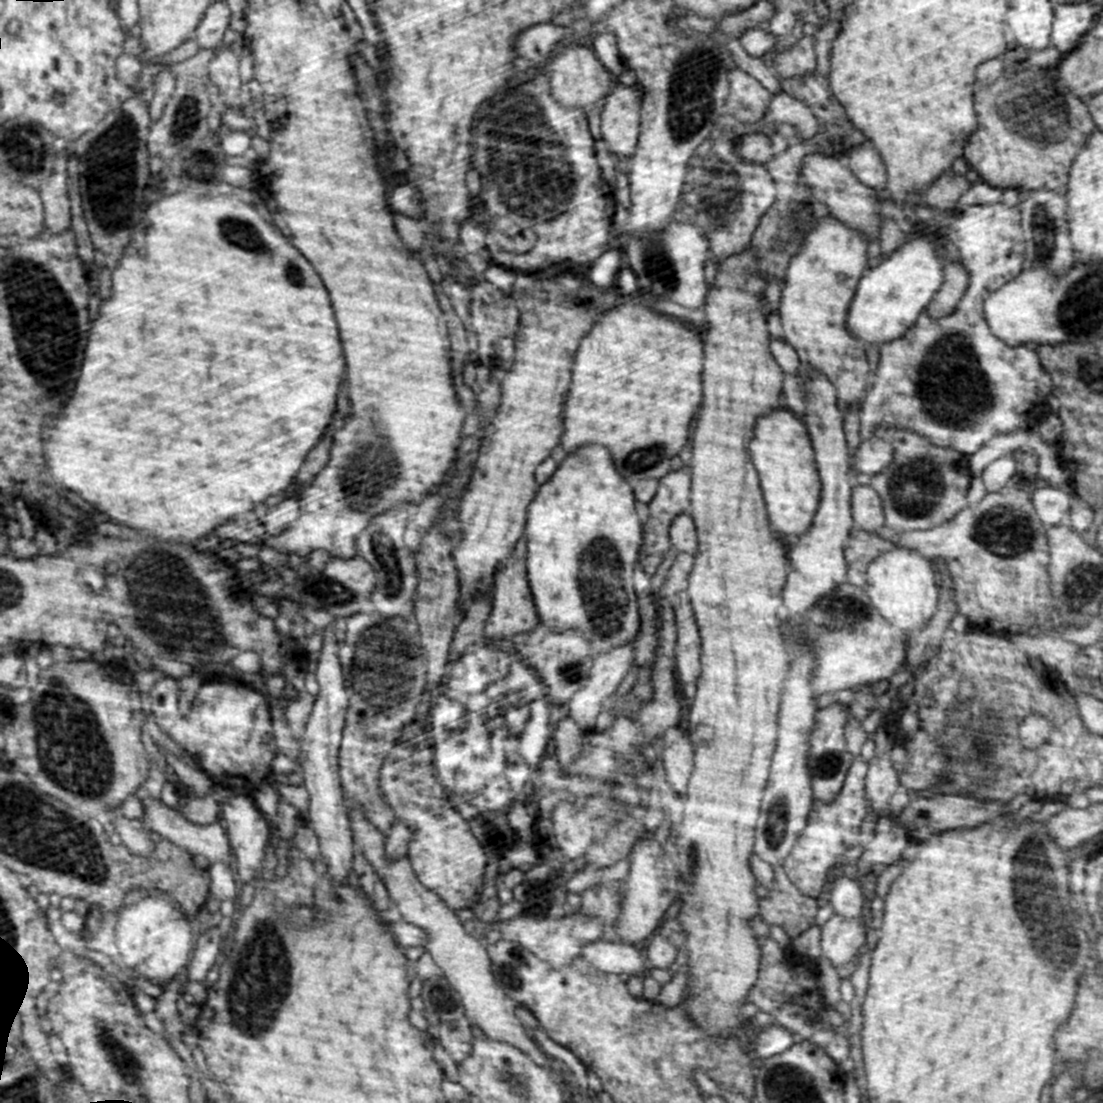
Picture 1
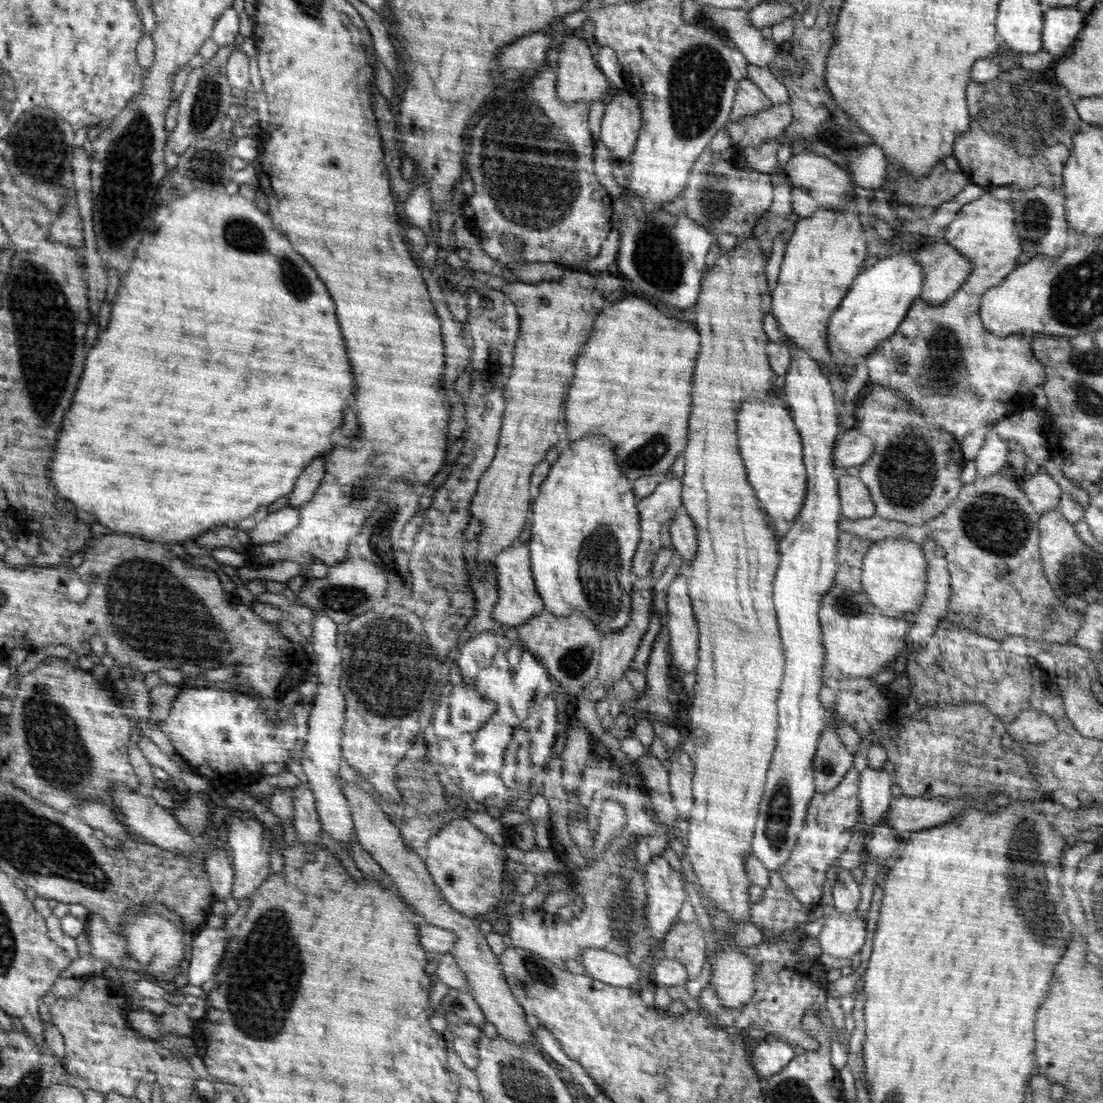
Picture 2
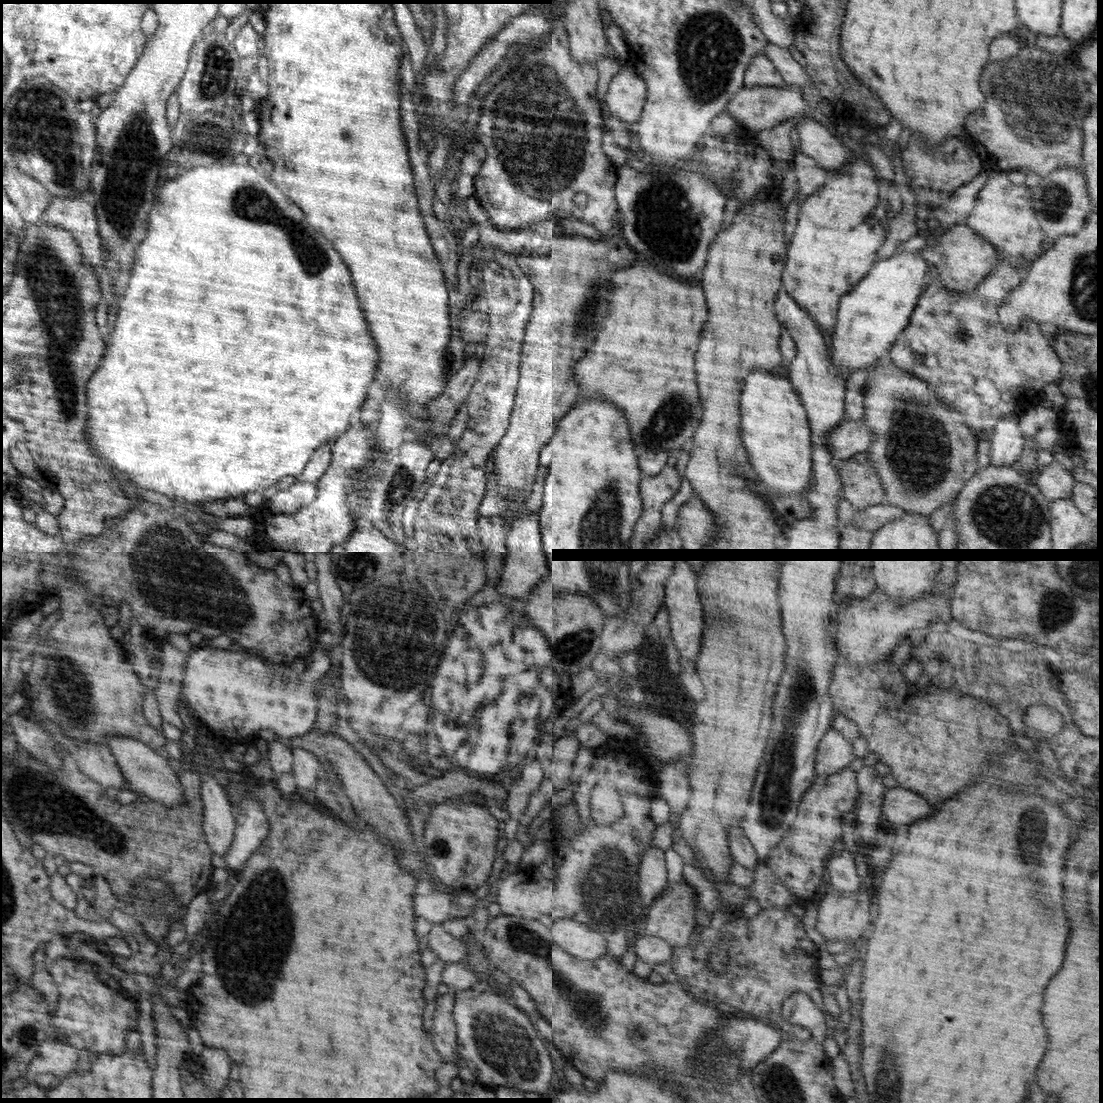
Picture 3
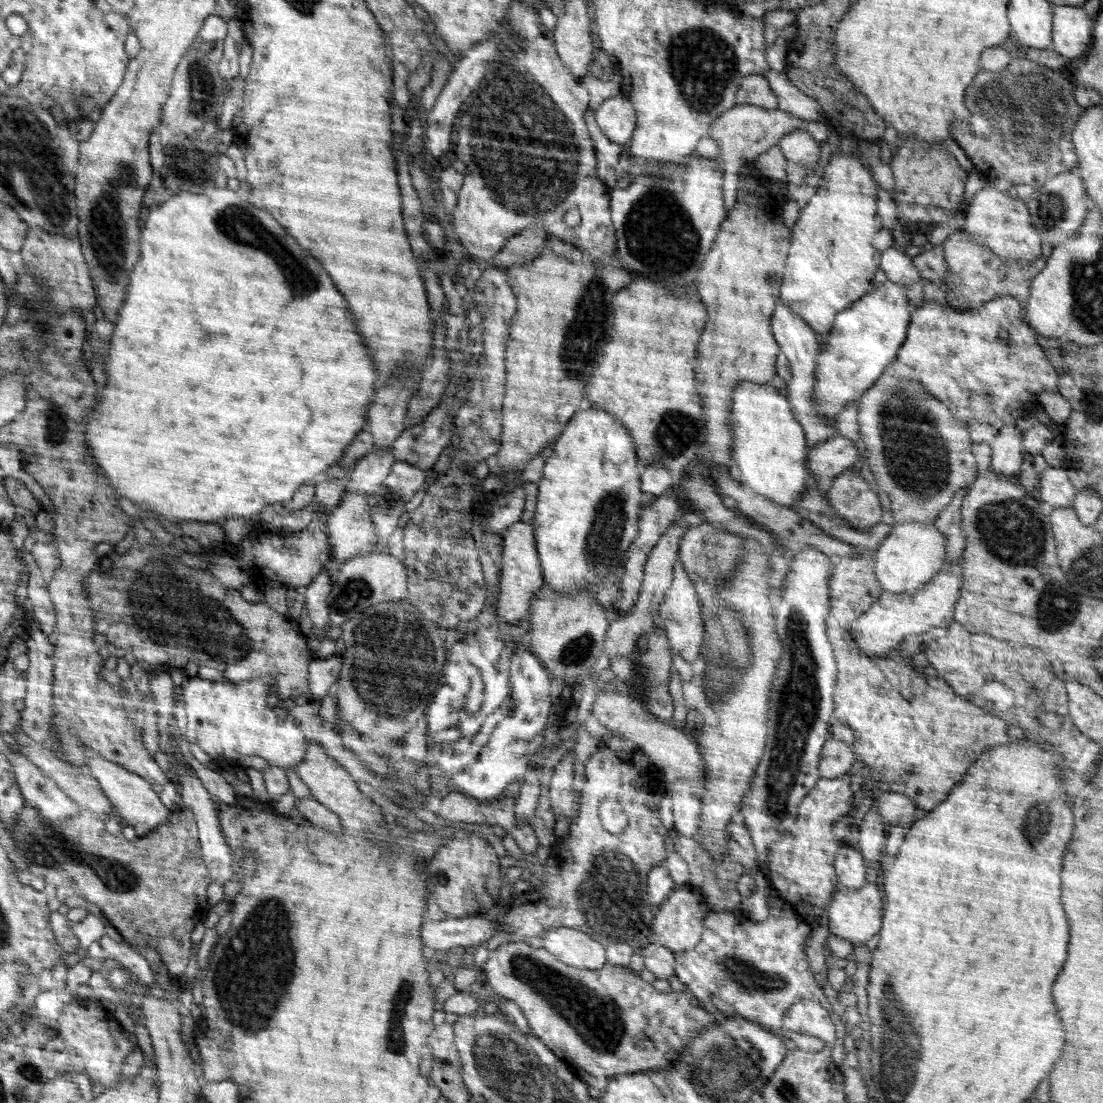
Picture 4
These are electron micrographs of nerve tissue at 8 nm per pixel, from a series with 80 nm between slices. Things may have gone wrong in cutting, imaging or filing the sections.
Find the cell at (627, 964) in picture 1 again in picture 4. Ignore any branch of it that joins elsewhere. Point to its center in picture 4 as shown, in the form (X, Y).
(575, 949)

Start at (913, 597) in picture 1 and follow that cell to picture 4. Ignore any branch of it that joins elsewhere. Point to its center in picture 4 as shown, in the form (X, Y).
(907, 560)

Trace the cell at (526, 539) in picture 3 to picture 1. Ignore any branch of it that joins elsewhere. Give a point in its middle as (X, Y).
(514, 611)

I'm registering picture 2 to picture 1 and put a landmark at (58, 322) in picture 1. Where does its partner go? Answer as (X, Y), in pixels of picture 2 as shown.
(58, 327)

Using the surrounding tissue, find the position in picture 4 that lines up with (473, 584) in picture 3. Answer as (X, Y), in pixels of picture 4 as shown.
(467, 612)

